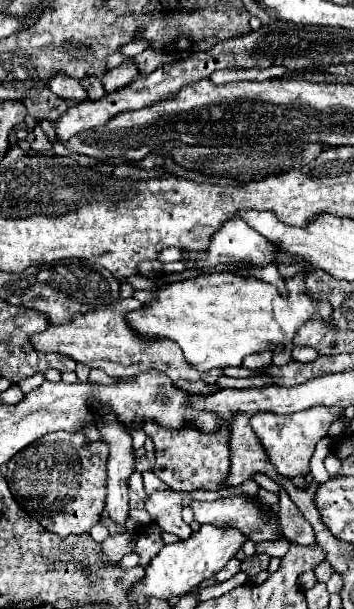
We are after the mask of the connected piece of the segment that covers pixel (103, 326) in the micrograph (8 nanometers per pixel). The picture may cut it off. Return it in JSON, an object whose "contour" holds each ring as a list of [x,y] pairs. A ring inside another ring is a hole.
{"contour":[[[125,298],[99,310],[73,314],[73,318],[67,324],[61,324],[61,326],[51,324],[47,326],[47,330],[33,334],[29,342],[41,354],[63,354],[73,358],[75,362],[87,364],[89,368],[101,368],[115,378],[129,378],[147,370],[159,370],[165,376],[169,376],[173,382],[179,378],[191,380],[193,368],[189,366],[189,362],[185,362],[185,356],[181,354],[179,346],[173,346],[173,342],[141,342],[129,330],[125,322],[125,314],[141,306],[143,304],[139,300]]]}

